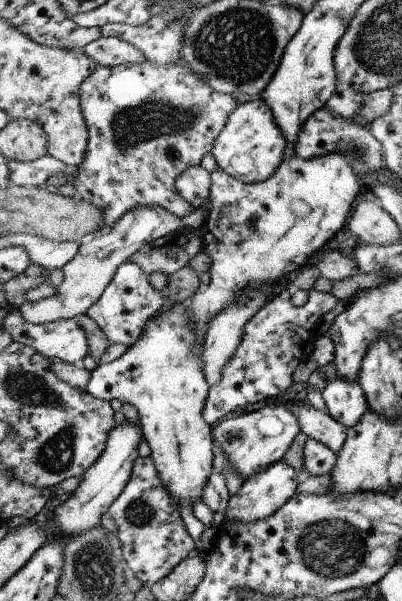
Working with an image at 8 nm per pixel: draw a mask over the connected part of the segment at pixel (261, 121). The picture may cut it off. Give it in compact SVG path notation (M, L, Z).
M262 99L241 103L230 114L211 154L219 167L243 184L265 182L278 171L286 152L287 140L275 124L271 109Z

